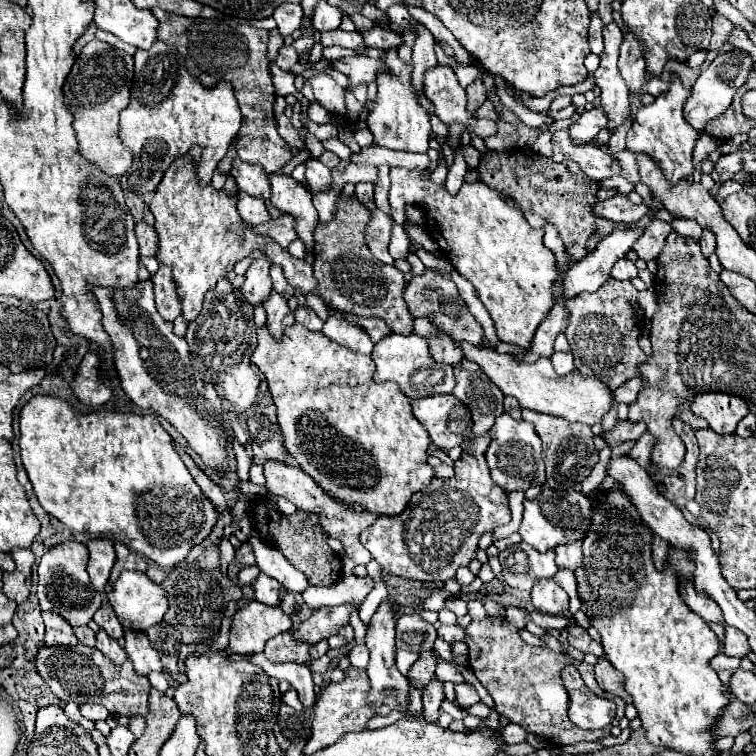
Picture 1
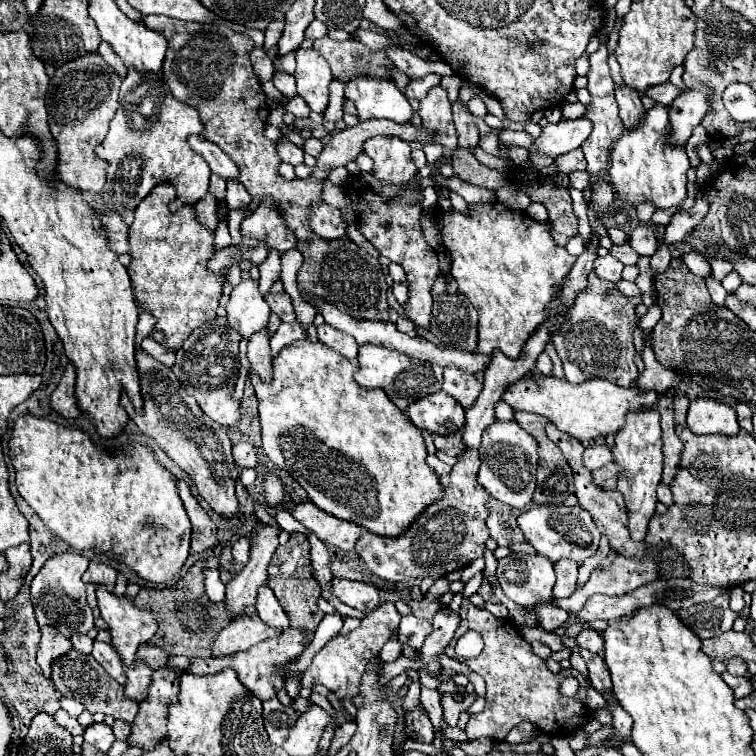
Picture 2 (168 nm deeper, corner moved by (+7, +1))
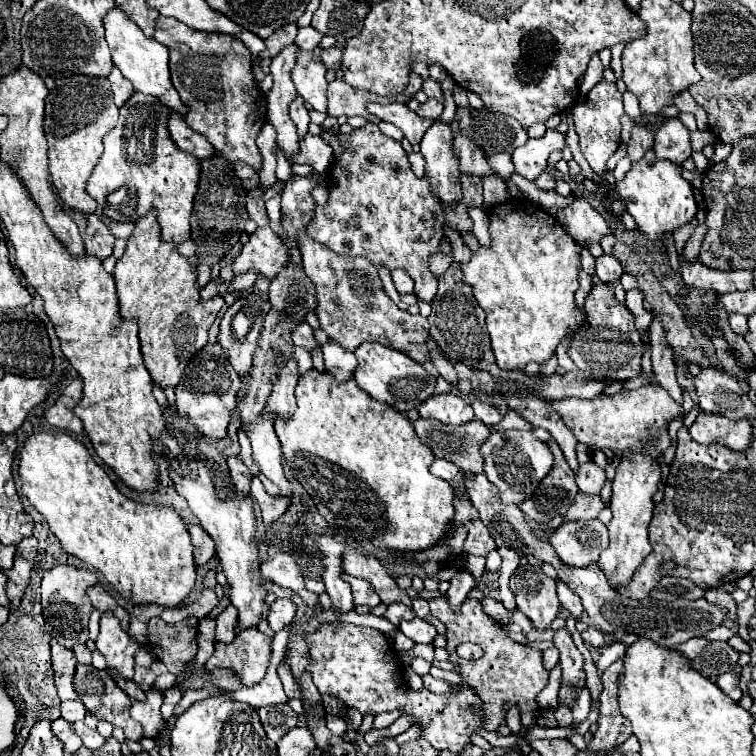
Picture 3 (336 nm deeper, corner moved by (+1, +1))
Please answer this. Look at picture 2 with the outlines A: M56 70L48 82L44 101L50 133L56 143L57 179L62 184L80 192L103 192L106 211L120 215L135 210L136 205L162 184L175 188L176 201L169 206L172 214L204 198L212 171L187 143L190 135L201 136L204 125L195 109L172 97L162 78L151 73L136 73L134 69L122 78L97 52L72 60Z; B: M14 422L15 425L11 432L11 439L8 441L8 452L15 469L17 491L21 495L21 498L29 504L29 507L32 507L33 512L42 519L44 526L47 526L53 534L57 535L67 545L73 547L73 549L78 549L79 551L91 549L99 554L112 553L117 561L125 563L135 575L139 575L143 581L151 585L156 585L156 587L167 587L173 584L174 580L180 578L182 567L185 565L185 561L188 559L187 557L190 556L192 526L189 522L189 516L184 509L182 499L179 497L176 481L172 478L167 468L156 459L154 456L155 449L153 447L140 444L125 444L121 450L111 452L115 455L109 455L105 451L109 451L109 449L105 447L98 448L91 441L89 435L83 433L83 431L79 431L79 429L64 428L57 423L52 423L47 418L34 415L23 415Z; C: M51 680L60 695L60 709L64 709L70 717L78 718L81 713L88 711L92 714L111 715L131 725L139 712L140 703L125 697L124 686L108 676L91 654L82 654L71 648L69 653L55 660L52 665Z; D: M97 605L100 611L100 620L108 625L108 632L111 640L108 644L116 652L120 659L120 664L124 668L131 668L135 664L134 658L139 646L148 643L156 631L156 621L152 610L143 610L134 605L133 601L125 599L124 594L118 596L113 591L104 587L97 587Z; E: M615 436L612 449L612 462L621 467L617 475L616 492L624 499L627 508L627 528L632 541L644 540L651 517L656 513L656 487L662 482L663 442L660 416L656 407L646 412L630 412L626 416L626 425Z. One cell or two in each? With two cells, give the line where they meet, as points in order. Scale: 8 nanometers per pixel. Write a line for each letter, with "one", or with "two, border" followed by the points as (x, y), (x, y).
A: two, border (122, 78), (117, 93), (117, 108), (106, 134), (93, 151), (106, 166), (102, 191)
B: one
C: two, border (60, 696), (78, 700), (86, 710)
D: one
E: one

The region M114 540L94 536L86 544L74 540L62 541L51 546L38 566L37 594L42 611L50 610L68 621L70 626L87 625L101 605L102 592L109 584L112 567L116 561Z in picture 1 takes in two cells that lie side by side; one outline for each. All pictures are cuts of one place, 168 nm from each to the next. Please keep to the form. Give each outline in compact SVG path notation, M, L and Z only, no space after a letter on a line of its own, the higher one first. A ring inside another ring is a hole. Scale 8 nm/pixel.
M97 536L86 542L89 553L87 571L91 585L98 594L105 592L104 589L109 584L110 573L116 561L113 543L114 540L109 537Z
M74 540L62 541L51 546L38 566L37 594L42 611L50 610L68 621L70 626L87 625L101 605L101 596L95 593L87 571L89 553L86 544Z

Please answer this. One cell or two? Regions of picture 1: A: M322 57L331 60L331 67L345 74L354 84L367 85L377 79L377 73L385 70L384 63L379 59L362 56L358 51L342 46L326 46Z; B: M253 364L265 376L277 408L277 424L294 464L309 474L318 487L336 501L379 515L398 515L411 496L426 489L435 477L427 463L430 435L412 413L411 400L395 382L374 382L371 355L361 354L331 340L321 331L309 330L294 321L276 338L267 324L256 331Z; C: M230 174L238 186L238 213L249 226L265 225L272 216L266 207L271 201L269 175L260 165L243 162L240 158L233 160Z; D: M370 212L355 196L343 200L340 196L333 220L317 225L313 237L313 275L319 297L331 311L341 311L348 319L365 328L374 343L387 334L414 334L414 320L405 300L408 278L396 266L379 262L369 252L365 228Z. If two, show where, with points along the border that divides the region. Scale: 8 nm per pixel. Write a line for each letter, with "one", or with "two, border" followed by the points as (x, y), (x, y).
A: two, border (358, 54), (344, 56), (331, 60)
B: one
C: two, border (239, 191), (241, 190), (251, 196), (259, 197), (265, 203)
D: two, border (344, 314), (378, 317), (391, 332)

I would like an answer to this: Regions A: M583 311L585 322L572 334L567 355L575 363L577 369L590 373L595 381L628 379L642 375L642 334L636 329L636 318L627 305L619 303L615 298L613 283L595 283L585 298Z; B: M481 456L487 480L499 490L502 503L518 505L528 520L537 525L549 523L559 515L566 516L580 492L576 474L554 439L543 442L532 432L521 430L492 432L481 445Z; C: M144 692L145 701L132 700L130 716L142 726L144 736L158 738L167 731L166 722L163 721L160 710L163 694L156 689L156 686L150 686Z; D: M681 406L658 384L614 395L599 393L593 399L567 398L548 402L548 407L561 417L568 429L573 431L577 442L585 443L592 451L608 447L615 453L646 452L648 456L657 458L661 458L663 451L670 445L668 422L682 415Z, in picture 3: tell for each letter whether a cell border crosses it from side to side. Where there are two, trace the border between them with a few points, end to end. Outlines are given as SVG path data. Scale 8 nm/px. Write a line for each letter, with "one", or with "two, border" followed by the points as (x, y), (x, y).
A: one
B: two, border (546, 442), (553, 458), (551, 467), (539, 481), (536, 489), (518, 506)
C: one
D: one

